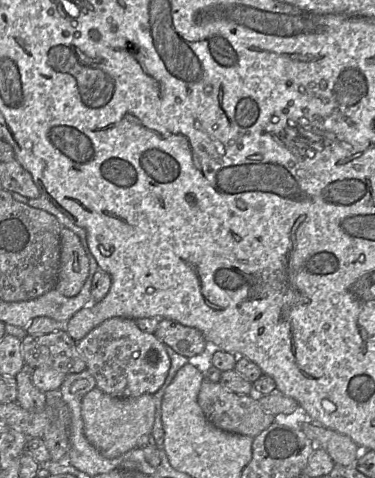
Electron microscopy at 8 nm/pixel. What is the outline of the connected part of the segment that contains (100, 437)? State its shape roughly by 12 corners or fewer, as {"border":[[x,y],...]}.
{"border":[[95,387],[81,401],[83,432],[105,458],[150,435],[151,394],[116,398]]}

